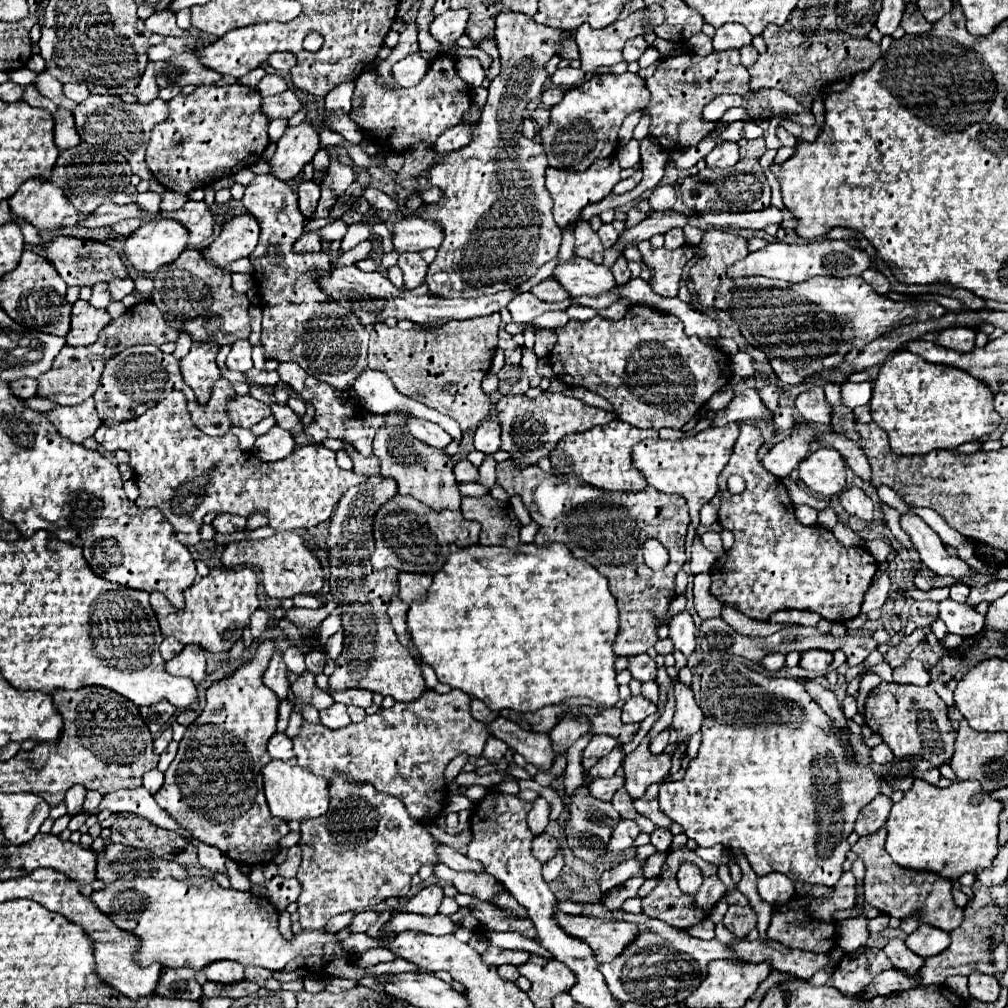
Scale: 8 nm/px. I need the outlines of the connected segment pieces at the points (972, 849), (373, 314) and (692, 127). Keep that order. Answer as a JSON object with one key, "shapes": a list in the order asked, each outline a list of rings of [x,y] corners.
{"shapes":[[[[917,780],[905,796],[893,804],[893,810],[887,818],[887,852],[899,866],[911,870],[931,870],[945,878],[959,878],[965,872],[985,870],[999,852],[999,814],[1003,804],[993,800],[979,782],[953,782],[949,788],[939,788],[929,782]]],[[[345,266],[331,270],[329,276],[319,278],[319,286],[325,294],[329,294],[341,308],[353,312],[361,324],[373,324],[373,322],[383,322],[389,316],[395,316],[399,320],[409,318],[419,326],[433,326],[433,324],[445,324],[449,320],[467,320],[467,318],[479,318],[479,316],[489,316],[493,312],[499,312],[505,308],[517,294],[519,286],[513,290],[503,290],[487,296],[479,296],[473,300],[451,300],[451,298],[433,298],[429,294],[427,282],[413,290],[401,290],[389,282],[387,276],[381,272],[363,272],[357,266]]],[[[715,50],[707,56],[685,52],[665,58],[655,74],[647,78],[647,88],[651,92],[651,102],[647,106],[651,114],[649,132],[665,150],[679,150],[697,146],[701,138],[713,130],[715,122],[707,122],[701,114],[713,98],[721,94],[745,96],[749,92],[749,72],[739,60],[739,50]]]]}

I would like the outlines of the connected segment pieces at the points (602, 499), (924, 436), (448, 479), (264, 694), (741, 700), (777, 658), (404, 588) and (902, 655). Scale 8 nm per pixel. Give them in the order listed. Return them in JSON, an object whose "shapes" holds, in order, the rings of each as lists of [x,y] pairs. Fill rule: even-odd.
{"shapes":[[[[507,460],[497,464],[497,482],[505,488],[505,492],[519,494],[523,498],[523,504],[527,506],[531,518],[539,524],[539,532],[535,536],[535,544],[547,544],[547,542],[565,542],[573,556],[583,558],[591,566],[595,566],[603,576],[609,580],[609,590],[617,598],[619,608],[619,622],[621,630],[615,642],[615,654],[617,656],[637,656],[647,652],[651,646],[655,646],[657,628],[665,624],[665,614],[669,610],[669,604],[675,598],[675,574],[685,564],[685,532],[689,526],[689,510],[685,506],[685,498],[679,498],[675,494],[661,494],[659,490],[653,490],[647,486],[639,492],[609,492],[599,490],[589,484],[579,484],[575,480],[555,480],[553,474],[543,472],[537,464],[517,468],[513,466],[517,462]],[[647,538],[659,540],[669,550],[669,566],[665,570],[651,570],[643,562],[641,544]]],[[[899,350],[885,364],[881,364],[879,374],[873,382],[873,396],[871,396],[871,416],[873,420],[889,434],[889,444],[895,454],[929,454],[931,450],[955,450],[959,444],[973,442],[993,430],[997,430],[1001,416],[993,408],[993,394],[983,384],[977,382],[965,370],[943,366],[943,364],[929,364],[921,356],[911,354],[909,350]]],[[[387,426],[385,430],[379,430],[375,436],[375,444],[373,444],[373,454],[379,458],[381,462],[381,474],[385,478],[393,478],[397,482],[397,492],[403,496],[413,496],[415,500],[427,504],[431,510],[459,510],[459,500],[461,500],[461,492],[459,492],[459,484],[453,478],[453,466],[455,460],[451,456],[445,454],[445,450],[433,448],[417,438],[413,438],[411,434],[395,434],[391,428],[395,426]]],[[[261,640],[255,648],[255,654],[249,662],[235,668],[235,672],[223,680],[213,682],[207,688],[207,704],[201,712],[201,716],[187,726],[181,742],[179,752],[171,766],[165,770],[165,784],[163,788],[153,796],[155,802],[185,830],[189,830],[195,838],[199,838],[205,844],[217,846],[227,858],[235,860],[237,864],[267,864],[271,862],[279,852],[279,838],[289,832],[287,822],[281,822],[279,818],[273,818],[271,826],[271,814],[263,796],[263,776],[261,768],[271,760],[267,754],[267,742],[277,732],[277,706],[279,698],[273,690],[269,690],[263,684],[263,672],[269,664],[271,654],[275,652],[273,640]]],[[[729,660],[729,662],[723,662],[721,666],[709,668],[709,672],[705,672],[701,676],[699,706],[703,710],[703,726],[701,726],[703,742],[701,742],[701,748],[699,748],[697,756],[689,762],[689,766],[685,770],[685,778],[681,782],[663,782],[659,786],[661,810],[673,822],[681,824],[685,828],[687,838],[693,838],[699,846],[709,848],[709,846],[715,846],[715,844],[721,842],[729,850],[731,848],[741,850],[747,856],[753,872],[759,874],[759,876],[769,874],[769,872],[783,872],[791,880],[801,878],[803,882],[809,882],[809,884],[835,886],[839,876],[843,874],[843,862],[845,862],[845,854],[849,850],[847,836],[853,832],[853,822],[857,820],[859,810],[879,794],[883,780],[871,770],[869,764],[861,764],[855,754],[849,754],[845,742],[833,730],[833,720],[821,710],[821,706],[805,692],[801,682],[795,680],[795,678],[769,678],[769,676],[763,676],[755,670],[749,670],[741,662]]],[[[771,654],[769,658],[761,660],[761,666],[767,670],[781,670],[785,666],[785,656],[783,654]]],[[[401,572],[399,574],[399,598],[405,604],[413,604],[413,602],[421,602],[425,598],[425,592],[431,584],[431,576],[427,574],[409,574],[409,572]]],[[[927,624],[927,626],[923,626],[923,628],[915,628],[915,630],[913,630],[909,636],[905,636],[899,644],[895,644],[895,646],[891,646],[891,648],[887,650],[885,662],[889,662],[891,668],[895,668],[895,666],[899,666],[901,662],[905,662],[905,660],[909,658],[909,652],[911,652],[921,640],[925,640],[929,632],[931,632],[931,624]]]]}

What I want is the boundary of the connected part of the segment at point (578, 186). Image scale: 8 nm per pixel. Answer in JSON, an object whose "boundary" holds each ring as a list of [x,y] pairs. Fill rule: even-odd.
{"boundary":[[[597,158],[587,170],[583,172],[573,172],[573,170],[561,170],[561,168],[547,168],[545,170],[545,178],[547,178],[547,190],[553,198],[553,218],[555,222],[565,228],[567,224],[577,222],[581,208],[585,208],[587,204],[599,202],[601,198],[605,198],[611,188],[621,180],[619,178],[619,162],[615,158]]]}

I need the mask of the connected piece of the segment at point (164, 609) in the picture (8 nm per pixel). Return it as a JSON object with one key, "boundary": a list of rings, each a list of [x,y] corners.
{"boundary":[[[243,566],[243,568],[209,568],[209,574],[193,582],[191,588],[185,590],[185,608],[177,610],[161,592],[151,592],[151,606],[155,610],[155,616],[159,620],[163,636],[173,636],[181,644],[199,644],[211,652],[223,652],[229,650],[235,642],[225,642],[225,640],[237,640],[241,638],[241,630],[249,624],[249,616],[259,608],[257,600],[257,574],[253,568]]]}

